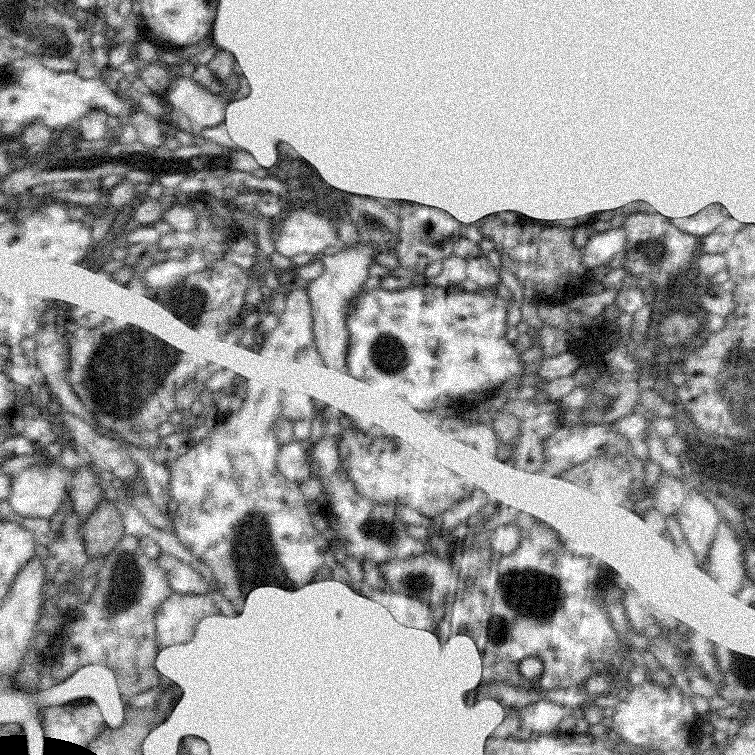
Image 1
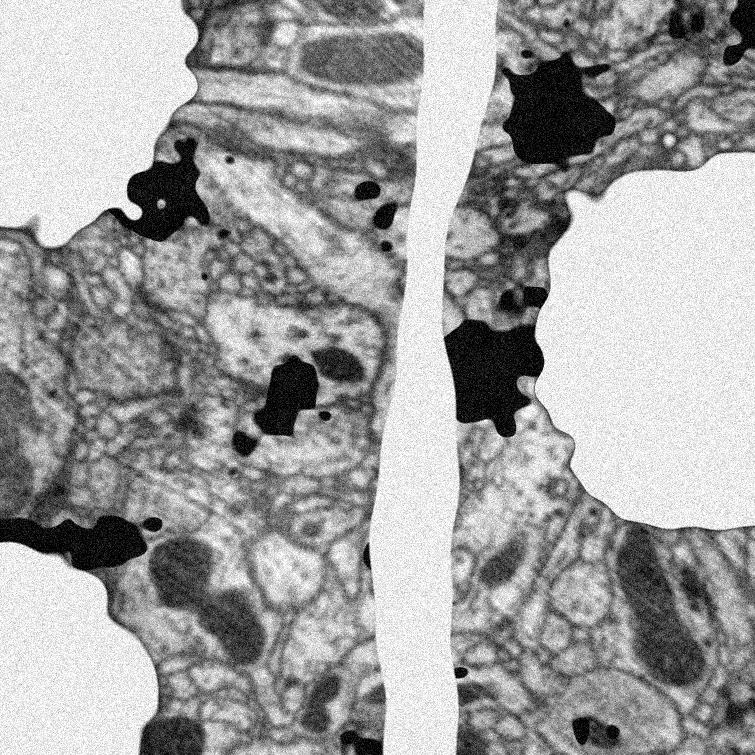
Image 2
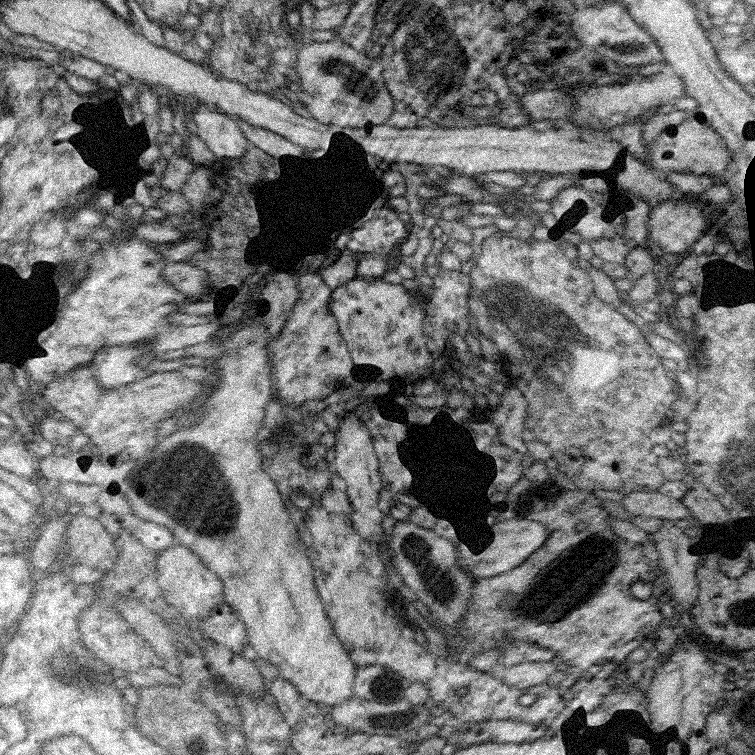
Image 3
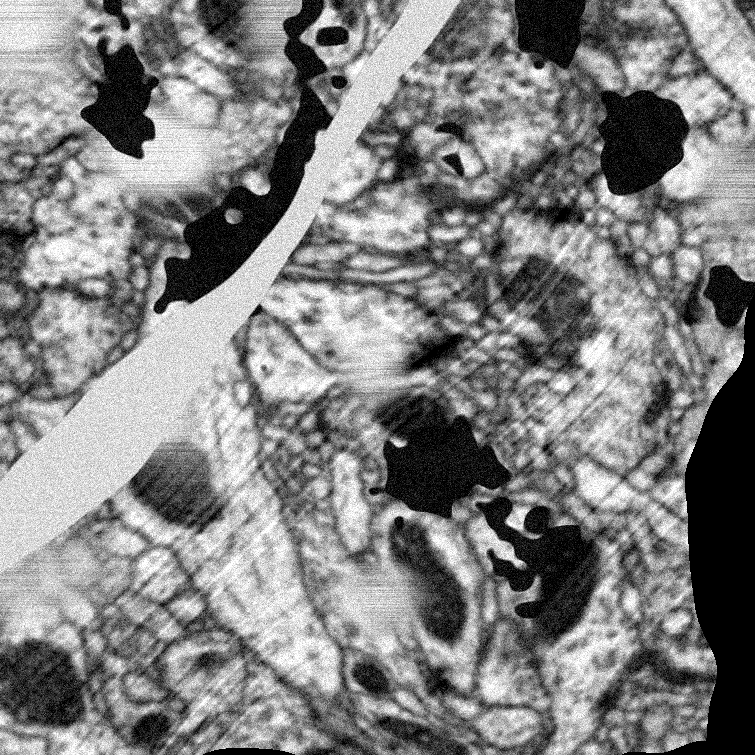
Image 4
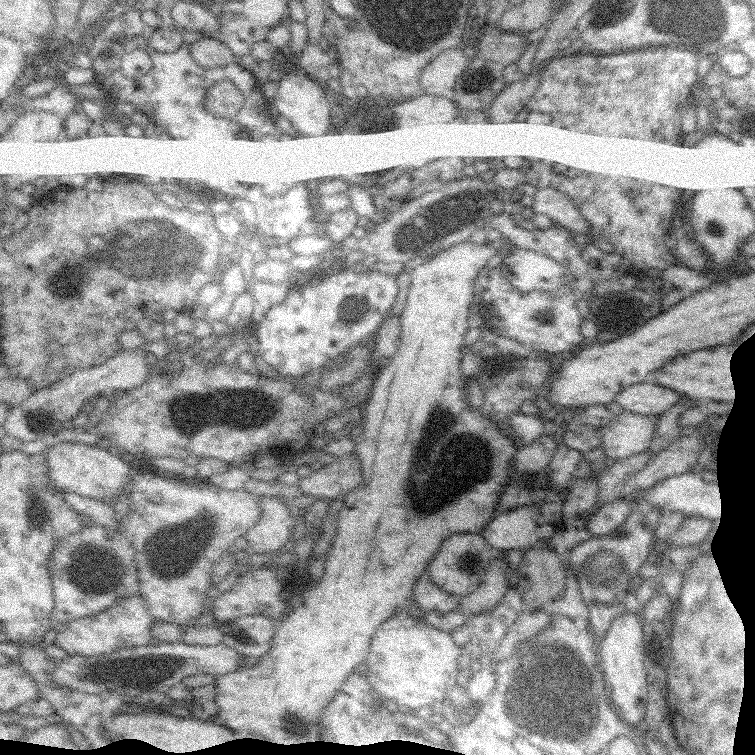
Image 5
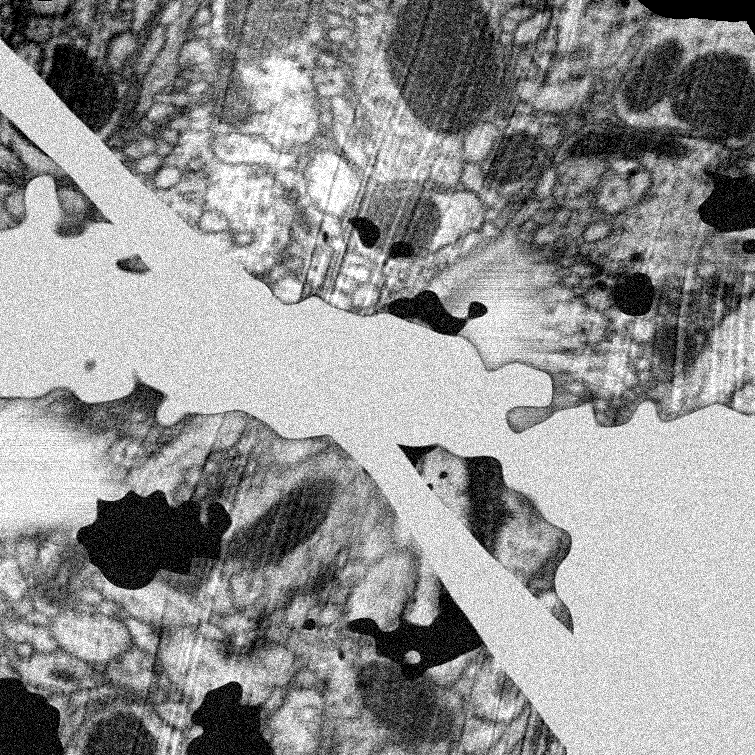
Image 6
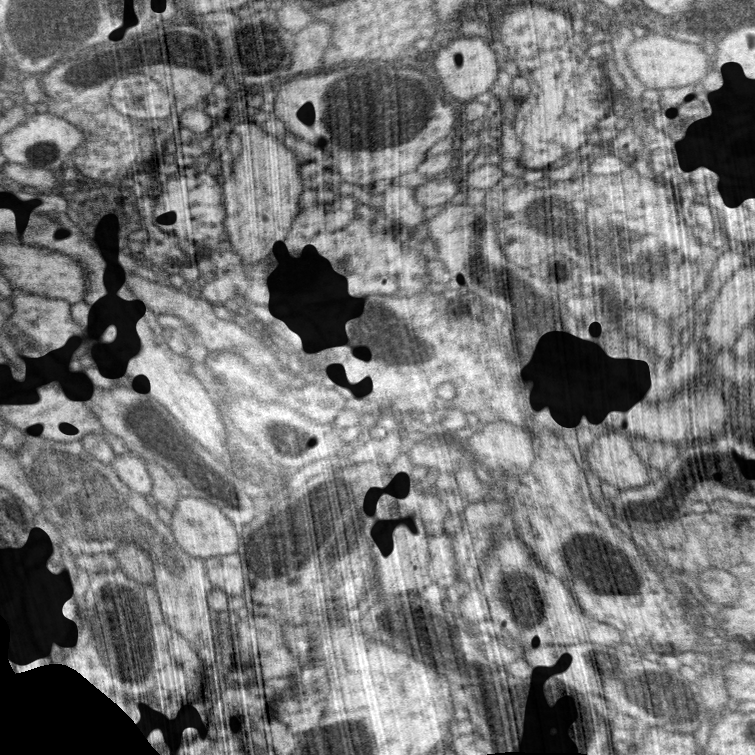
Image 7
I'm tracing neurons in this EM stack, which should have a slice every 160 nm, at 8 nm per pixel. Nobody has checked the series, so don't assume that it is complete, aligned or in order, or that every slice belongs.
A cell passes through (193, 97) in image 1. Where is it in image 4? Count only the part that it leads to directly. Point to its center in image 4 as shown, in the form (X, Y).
(190, 104)

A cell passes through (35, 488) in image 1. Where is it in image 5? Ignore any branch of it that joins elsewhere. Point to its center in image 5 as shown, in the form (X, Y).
(628, 434)

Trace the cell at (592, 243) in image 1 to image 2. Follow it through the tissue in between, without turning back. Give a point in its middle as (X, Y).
(130, 266)

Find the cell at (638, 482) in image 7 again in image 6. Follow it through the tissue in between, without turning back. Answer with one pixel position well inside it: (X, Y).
(93, 639)

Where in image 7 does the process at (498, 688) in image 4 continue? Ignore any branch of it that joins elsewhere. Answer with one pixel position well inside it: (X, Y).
(612, 581)

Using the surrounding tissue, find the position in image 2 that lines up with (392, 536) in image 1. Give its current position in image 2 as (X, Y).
(322, 496)

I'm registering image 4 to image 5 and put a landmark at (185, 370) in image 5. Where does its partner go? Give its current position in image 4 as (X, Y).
(467, 393)

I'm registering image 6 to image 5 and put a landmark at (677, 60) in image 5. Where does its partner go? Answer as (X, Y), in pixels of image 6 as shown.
(706, 149)

